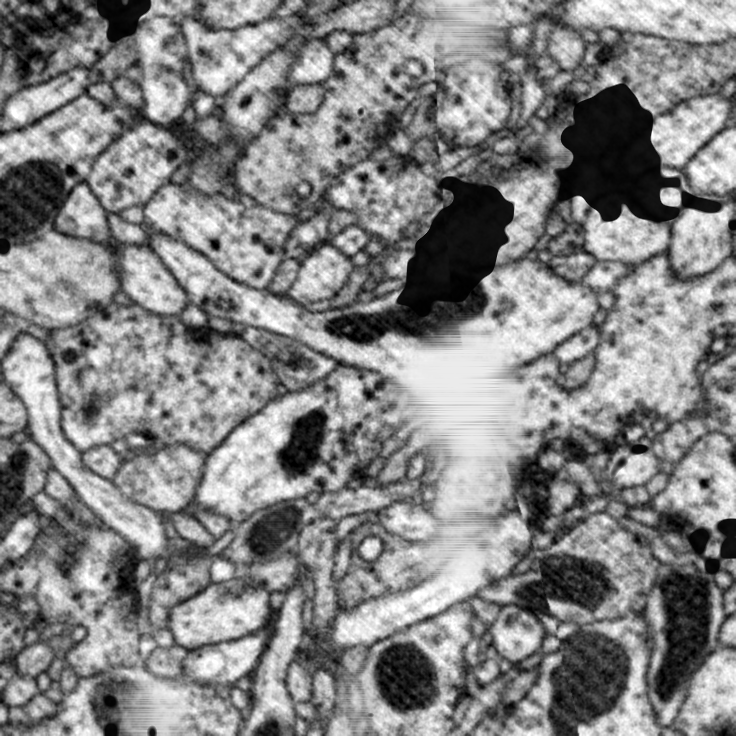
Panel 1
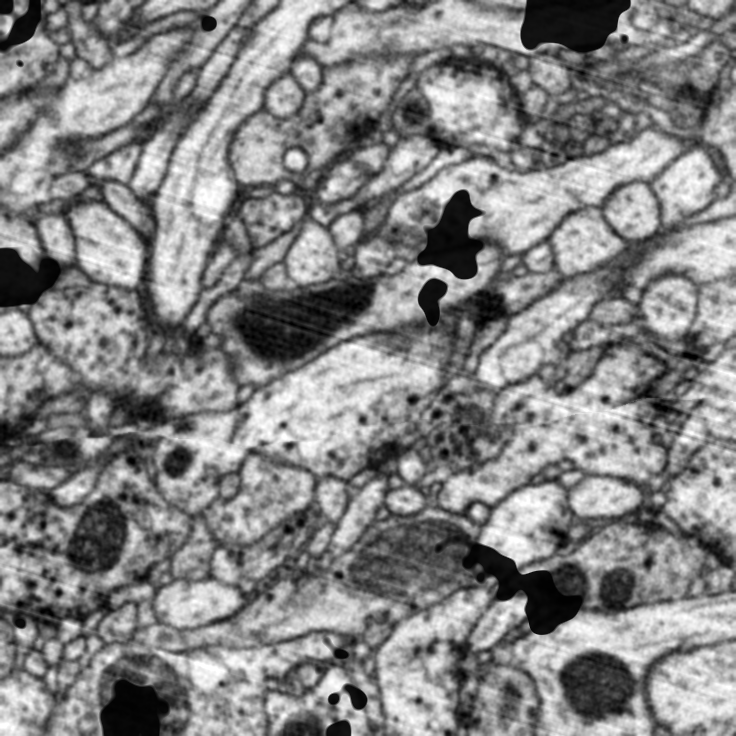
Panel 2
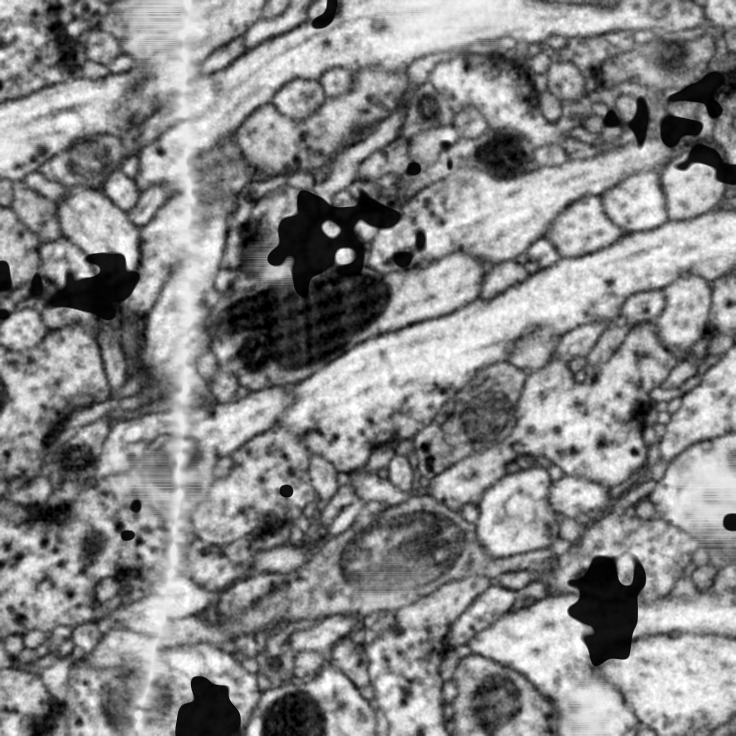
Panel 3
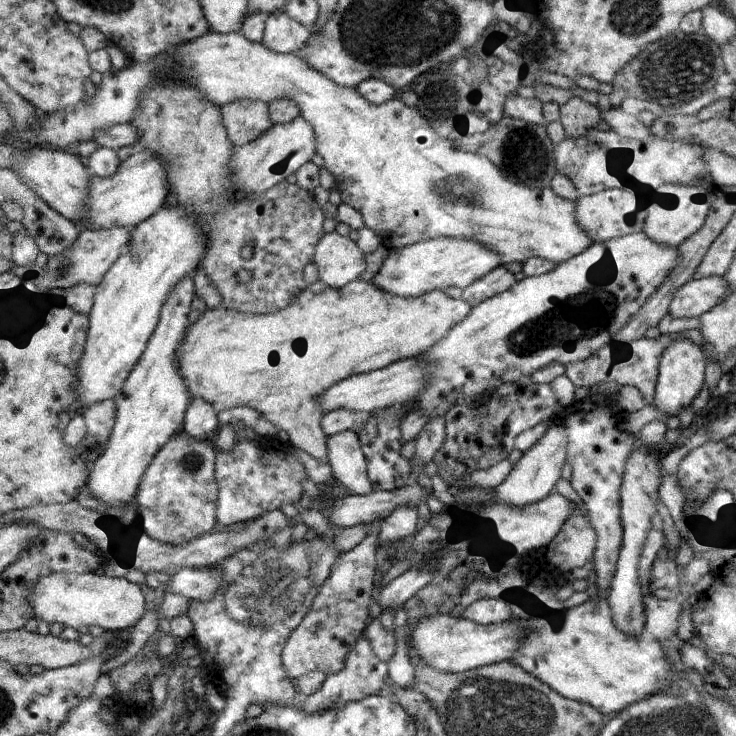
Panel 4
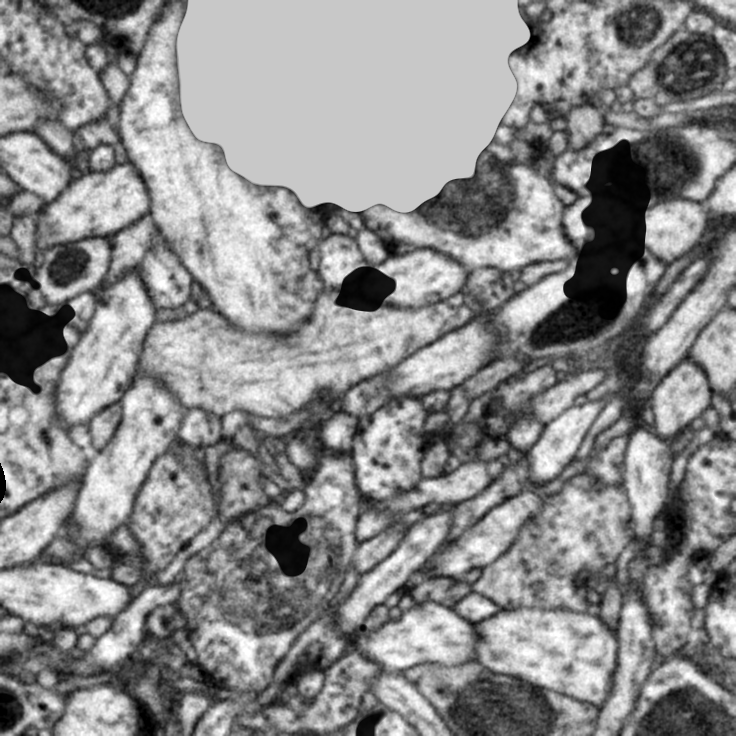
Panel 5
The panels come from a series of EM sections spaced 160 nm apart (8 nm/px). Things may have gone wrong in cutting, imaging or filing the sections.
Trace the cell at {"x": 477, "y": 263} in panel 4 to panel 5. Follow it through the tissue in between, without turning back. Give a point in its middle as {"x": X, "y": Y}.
{"x": 425, "y": 277}

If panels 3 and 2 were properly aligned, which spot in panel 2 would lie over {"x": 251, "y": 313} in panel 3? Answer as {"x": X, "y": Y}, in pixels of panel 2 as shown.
{"x": 237, "y": 320}

